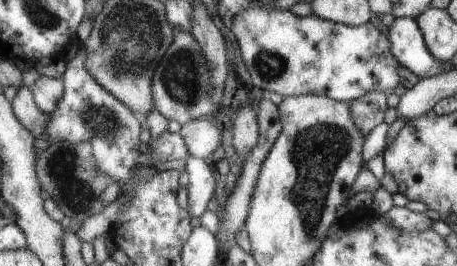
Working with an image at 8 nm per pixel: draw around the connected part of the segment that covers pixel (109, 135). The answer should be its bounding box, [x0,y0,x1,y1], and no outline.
[43,44,142,192]

